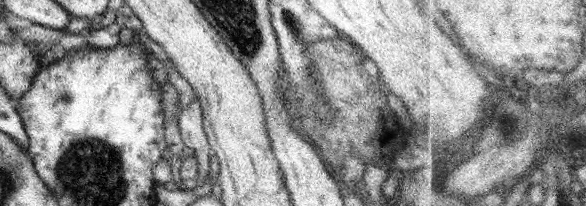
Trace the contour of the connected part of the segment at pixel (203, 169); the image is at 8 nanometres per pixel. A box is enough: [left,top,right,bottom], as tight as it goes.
[177,96,213,185]

